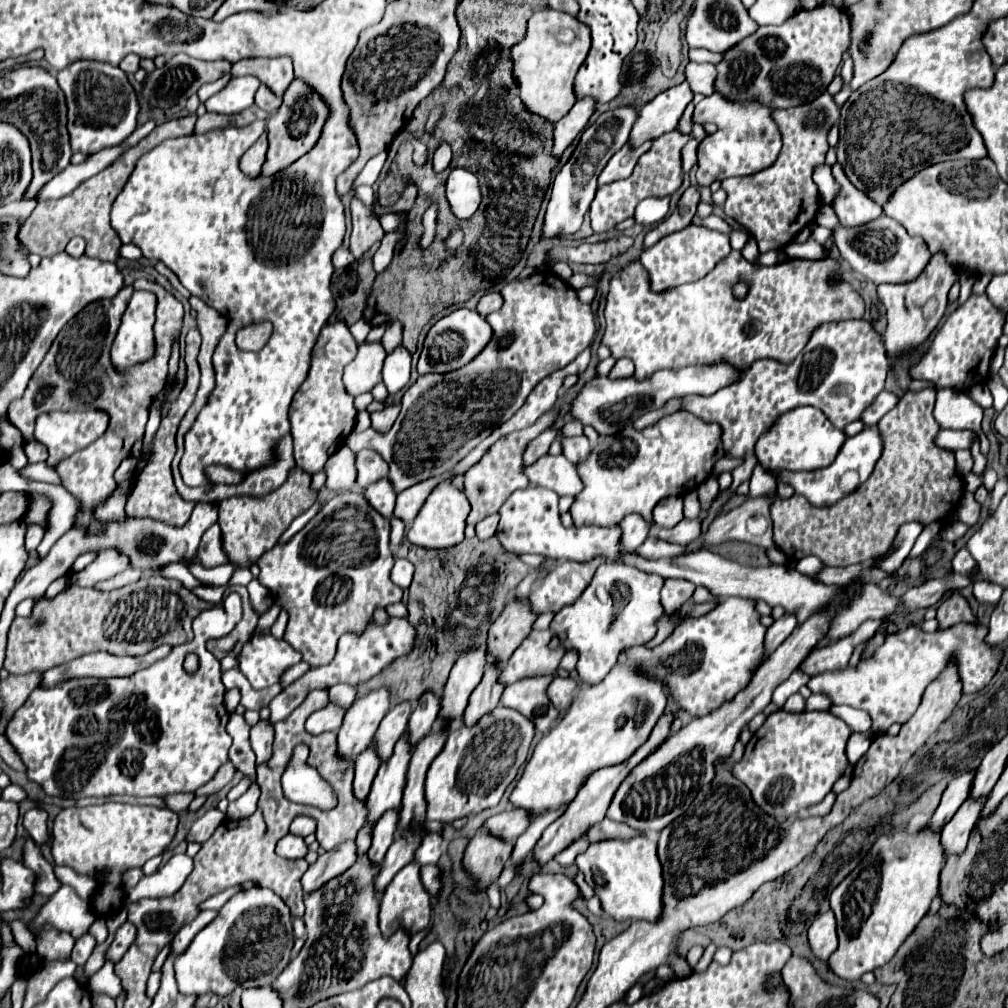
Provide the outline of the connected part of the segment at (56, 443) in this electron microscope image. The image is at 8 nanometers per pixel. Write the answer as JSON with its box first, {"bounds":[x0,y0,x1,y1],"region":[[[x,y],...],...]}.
{"bounds":[34,410,108,466],"region":[[[100,410],[92,412],[46,412],[36,420],[34,440],[42,442],[48,448],[48,466],[56,466],[66,456],[86,448],[86,444],[92,444],[96,438],[100,438],[106,432],[108,426],[108,414]]]}

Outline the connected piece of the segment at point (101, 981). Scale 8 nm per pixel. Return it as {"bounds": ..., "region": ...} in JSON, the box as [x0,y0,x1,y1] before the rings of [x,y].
{"bounds":[88,960,122,998],"region":[[[106,960],[106,964],[90,978],[88,982],[88,990],[90,992],[98,992],[98,994],[108,994],[110,998],[118,998],[118,994],[122,992],[120,980],[114,974],[114,962]]]}

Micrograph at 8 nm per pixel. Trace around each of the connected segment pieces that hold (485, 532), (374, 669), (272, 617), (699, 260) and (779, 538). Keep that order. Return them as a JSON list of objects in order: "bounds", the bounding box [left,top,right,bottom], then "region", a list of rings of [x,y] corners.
[{"bounds":[476,514,500,540],"region":[[[492,514],[492,516],[484,518],[482,522],[478,522],[478,524],[476,524],[476,536],[478,536],[480,540],[494,536],[494,534],[496,534],[499,518],[500,516],[498,516],[498,514]]]},{"bounds":[270,618,412,724],"region":[[[390,618],[390,622],[382,628],[376,626],[374,622],[368,624],[368,630],[362,636],[354,636],[354,634],[344,634],[344,638],[340,638],[340,646],[338,652],[334,656],[334,660],[326,666],[320,668],[312,668],[310,674],[304,674],[304,678],[298,678],[292,686],[284,688],[270,704],[270,724],[276,724],[284,718],[288,718],[288,714],[292,714],[292,710],[296,706],[300,706],[300,702],[304,702],[306,694],[310,690],[322,688],[328,690],[334,684],[346,682],[346,684],[360,684],[370,680],[372,676],[376,676],[384,666],[388,666],[388,662],[392,662],[392,658],[398,658],[400,654],[408,654],[408,650],[412,650],[412,626],[406,618]]]},{"bounds":[258,604,282,632],"region":[[[272,604],[262,616],[260,616],[260,622],[258,622],[258,630],[264,630],[264,632],[268,632],[270,628],[272,628],[272,624],[276,622],[276,618],[278,618],[278,614],[280,614],[280,610],[282,610],[282,606],[280,604]]]},{"bounds":[640,224,730,292],"region":[[[690,224],[684,230],[664,236],[656,246],[644,250],[640,256],[640,264],[648,272],[650,290],[664,292],[664,290],[682,286],[686,282],[696,282],[696,280],[704,278],[720,260],[724,260],[728,256],[728,252],[730,252],[728,234]]]},{"bounds":[772,388,962,566],"region":[[[924,388],[920,392],[906,392],[898,400],[898,404],[878,422],[884,452],[876,462],[874,472],[864,484],[836,504],[818,508],[802,494],[776,498],[776,502],[772,502],[772,540],[776,548],[784,550],[790,560],[812,554],[820,558],[824,566],[864,564],[888,550],[902,524],[912,520],[920,520],[922,524],[934,520],[944,522],[962,498],[962,480],[956,474],[954,454],[940,450],[934,444],[934,436],[940,430],[940,424],[932,416],[934,398],[936,392]]]}]

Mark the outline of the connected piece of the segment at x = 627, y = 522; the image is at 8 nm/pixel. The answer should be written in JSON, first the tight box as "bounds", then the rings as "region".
{"bounds":[620,514,652,550],"region":[[[628,514],[620,526],[624,530],[624,546],[628,546],[628,550],[636,550],[648,538],[652,528],[640,514]]]}

